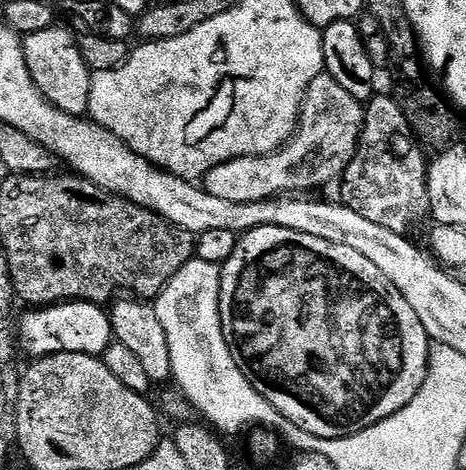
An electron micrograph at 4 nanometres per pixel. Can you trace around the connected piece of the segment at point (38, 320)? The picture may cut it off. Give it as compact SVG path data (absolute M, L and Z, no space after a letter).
M91 301L59 302L28 312L22 321L22 333L35 358L58 353L102 355L114 343L115 333L109 312Z

